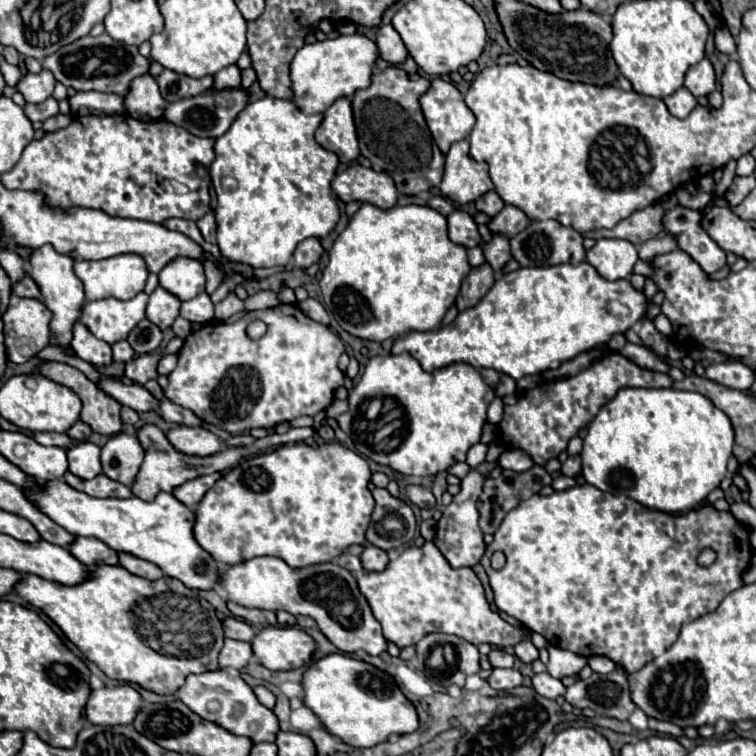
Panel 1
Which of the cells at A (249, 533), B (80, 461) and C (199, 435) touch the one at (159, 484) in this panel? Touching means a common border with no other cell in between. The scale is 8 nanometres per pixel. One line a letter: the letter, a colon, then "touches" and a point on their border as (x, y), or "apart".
A: touches (261, 453)
B: apart
C: touches (189, 454)

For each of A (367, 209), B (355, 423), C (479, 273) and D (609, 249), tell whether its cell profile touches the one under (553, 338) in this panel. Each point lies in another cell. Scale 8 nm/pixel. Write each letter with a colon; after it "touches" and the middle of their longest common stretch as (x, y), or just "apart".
A: touches (416, 330)
B: touches (435, 368)
C: touches (481, 298)
D: touches (603, 276)

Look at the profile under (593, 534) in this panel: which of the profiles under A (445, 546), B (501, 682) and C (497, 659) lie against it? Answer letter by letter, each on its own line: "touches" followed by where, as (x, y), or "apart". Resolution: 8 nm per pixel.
A: touches (483, 553)
B: apart
C: apart

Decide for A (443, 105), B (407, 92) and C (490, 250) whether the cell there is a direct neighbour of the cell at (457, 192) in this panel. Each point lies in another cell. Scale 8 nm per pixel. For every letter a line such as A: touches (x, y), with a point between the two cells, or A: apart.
A: touches (455, 142)
B: touches (443, 170)
C: apart

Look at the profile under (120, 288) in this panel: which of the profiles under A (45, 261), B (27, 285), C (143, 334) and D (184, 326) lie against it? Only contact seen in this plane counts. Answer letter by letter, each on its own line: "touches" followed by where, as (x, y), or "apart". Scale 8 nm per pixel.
A: touches (80, 280)
B: apart
C: apart
D: apart

